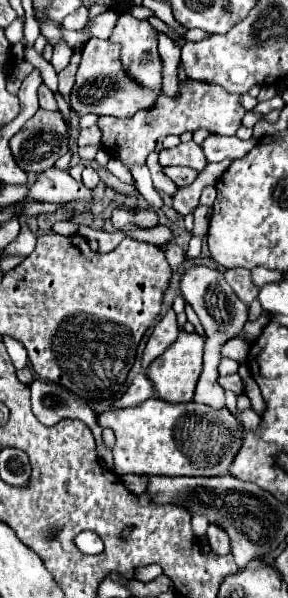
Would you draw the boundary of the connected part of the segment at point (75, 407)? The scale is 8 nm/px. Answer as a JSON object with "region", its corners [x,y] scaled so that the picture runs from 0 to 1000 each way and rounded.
{"region":[[[122,635],[101,649],[108,649],[115,692],[156,712],[184,712],[184,709],[212,706],[219,699],[267,699],[267,702],[295,706],[323,719],[323,726],[351,722],[344,712],[323,709],[330,692],[302,679],[302,672],[267,666],[233,649],[191,642],[191,639],[163,639],[163,635]]]}

